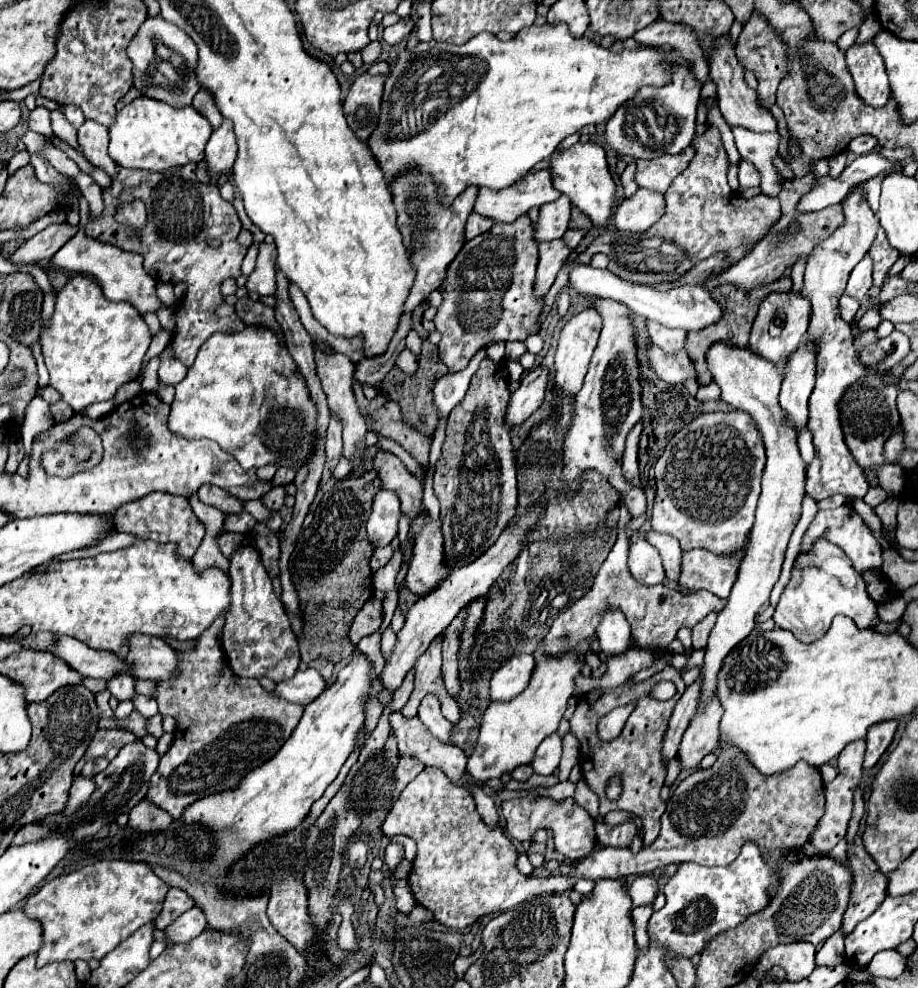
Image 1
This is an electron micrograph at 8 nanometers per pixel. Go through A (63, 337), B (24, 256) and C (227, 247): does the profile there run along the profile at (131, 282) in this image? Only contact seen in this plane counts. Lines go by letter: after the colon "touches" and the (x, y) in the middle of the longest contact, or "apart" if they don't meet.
A: touches (105, 296)
B: touches (65, 242)
C: touches (120, 248)

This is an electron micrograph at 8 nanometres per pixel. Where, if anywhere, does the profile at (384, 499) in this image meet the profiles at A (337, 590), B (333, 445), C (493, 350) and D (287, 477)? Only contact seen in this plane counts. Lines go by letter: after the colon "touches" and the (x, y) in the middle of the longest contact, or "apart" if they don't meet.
A: touches (368, 517)
B: apart
C: apart
D: apart

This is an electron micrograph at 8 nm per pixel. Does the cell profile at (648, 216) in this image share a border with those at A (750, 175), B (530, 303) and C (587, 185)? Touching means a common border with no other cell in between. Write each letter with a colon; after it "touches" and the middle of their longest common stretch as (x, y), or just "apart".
A: apart
B: apart
C: touches (613, 218)

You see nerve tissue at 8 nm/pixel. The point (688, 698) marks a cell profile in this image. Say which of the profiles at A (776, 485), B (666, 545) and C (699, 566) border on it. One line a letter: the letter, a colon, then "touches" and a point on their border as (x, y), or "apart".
A: touches (692, 715)
B: apart
C: apart

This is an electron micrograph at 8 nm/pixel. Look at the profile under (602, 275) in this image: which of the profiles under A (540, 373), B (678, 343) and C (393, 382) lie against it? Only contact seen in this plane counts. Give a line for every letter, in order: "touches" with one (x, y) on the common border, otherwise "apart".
A: apart
B: touches (667, 326)
C: apart

